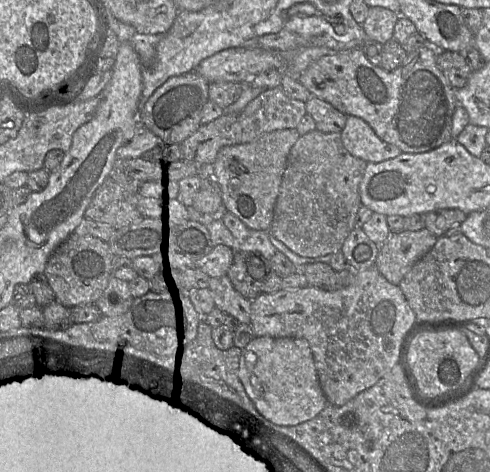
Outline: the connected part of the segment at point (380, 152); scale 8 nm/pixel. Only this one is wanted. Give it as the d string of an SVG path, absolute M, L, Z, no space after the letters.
M347 116L340 134L346 150L367 163L383 162L402 153L398 147L381 140L371 126L357 116Z

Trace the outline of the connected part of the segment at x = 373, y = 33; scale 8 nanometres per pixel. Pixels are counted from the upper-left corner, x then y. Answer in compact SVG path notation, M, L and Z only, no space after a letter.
M369 7L362 27L368 40L383 45L393 39L394 27L399 18L400 14L396 14L387 8Z

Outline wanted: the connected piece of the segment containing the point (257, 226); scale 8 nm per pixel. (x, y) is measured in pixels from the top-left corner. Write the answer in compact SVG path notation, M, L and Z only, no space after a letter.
M296 128L276 130L263 134L254 141L225 146L219 151L213 164L213 179L220 188L223 210L239 218L250 230L269 230L279 195L283 174L291 148L300 137Z

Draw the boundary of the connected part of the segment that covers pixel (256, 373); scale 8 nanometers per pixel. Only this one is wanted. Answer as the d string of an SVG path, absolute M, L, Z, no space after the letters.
M254 336L242 349L239 378L258 411L275 424L292 426L308 421L328 403L310 344L304 338Z

